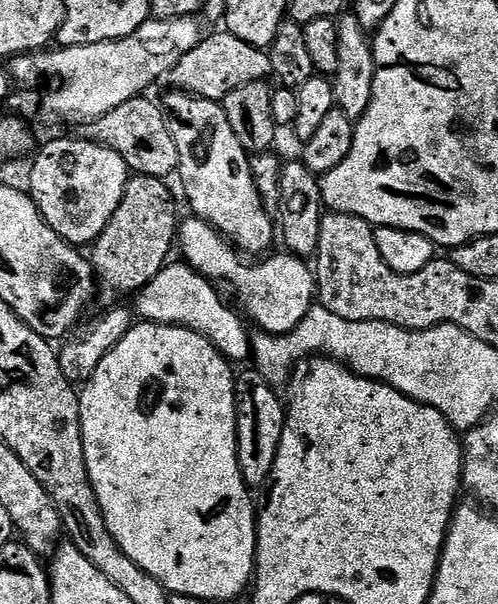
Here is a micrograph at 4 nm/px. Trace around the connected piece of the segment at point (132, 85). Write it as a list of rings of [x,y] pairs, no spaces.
[[[177,17],[167,21],[151,19],[127,37],[104,43],[54,47],[49,51],[23,56],[20,64],[26,69],[43,69],[50,73],[50,90],[42,97],[42,105],[48,112],[63,113],[74,121],[89,123],[97,117],[108,115],[108,111],[116,111],[120,103],[128,103],[133,97],[143,96],[149,85],[154,85],[161,77],[163,80],[169,75],[172,67],[176,67],[176,63],[180,63],[180,59],[184,59],[184,55],[188,55],[188,51],[192,51],[192,47],[196,47],[202,40],[204,30],[196,22],[194,17]]]

